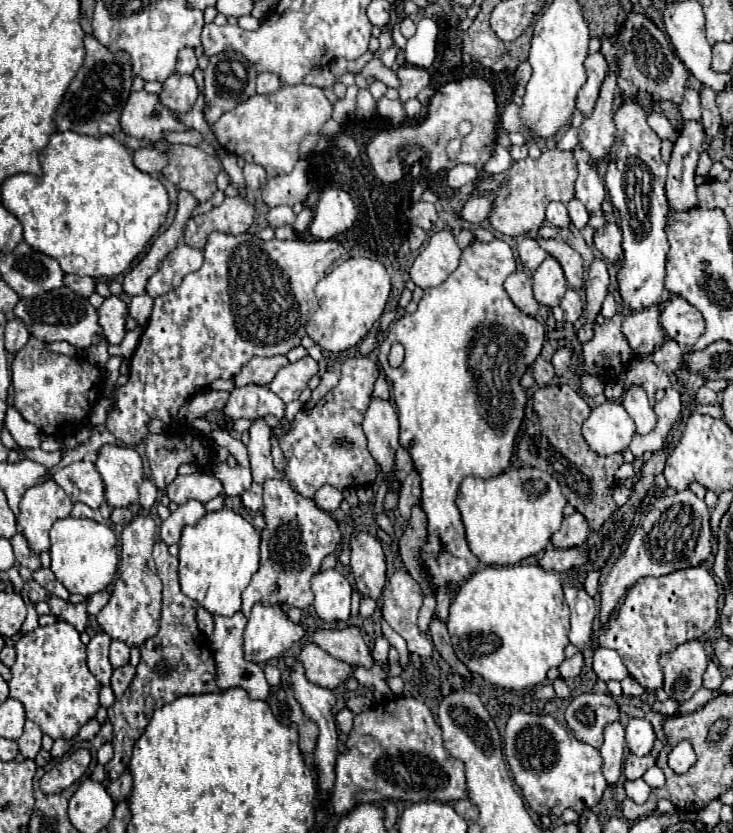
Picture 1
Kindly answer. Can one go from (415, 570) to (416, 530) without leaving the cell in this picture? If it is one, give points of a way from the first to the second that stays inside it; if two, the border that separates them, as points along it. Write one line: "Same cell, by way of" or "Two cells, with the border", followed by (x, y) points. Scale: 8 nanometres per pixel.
Same cell, by way of (407, 550)

